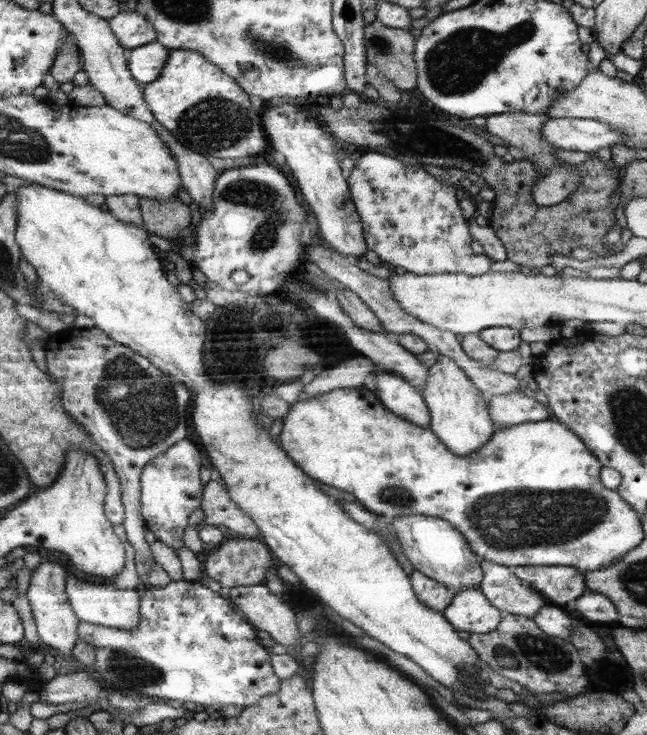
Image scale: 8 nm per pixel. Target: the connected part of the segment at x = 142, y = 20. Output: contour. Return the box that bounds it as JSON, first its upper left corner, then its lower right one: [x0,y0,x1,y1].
[108,11,157,48]

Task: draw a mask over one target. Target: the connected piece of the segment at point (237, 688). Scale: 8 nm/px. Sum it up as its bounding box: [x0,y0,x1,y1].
[78,579,281,711]

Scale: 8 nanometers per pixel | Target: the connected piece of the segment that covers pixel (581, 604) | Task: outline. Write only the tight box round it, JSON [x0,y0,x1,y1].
[573,593,620,622]

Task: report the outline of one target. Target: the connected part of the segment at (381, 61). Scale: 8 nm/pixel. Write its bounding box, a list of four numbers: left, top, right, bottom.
[365,18,418,91]

